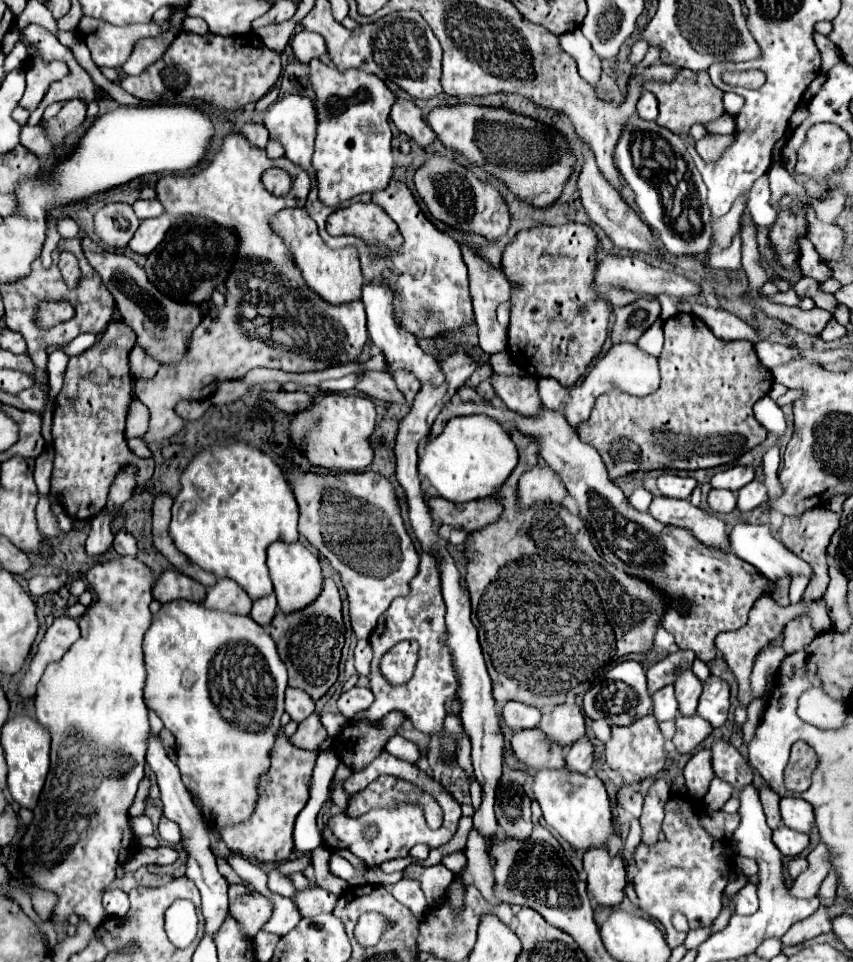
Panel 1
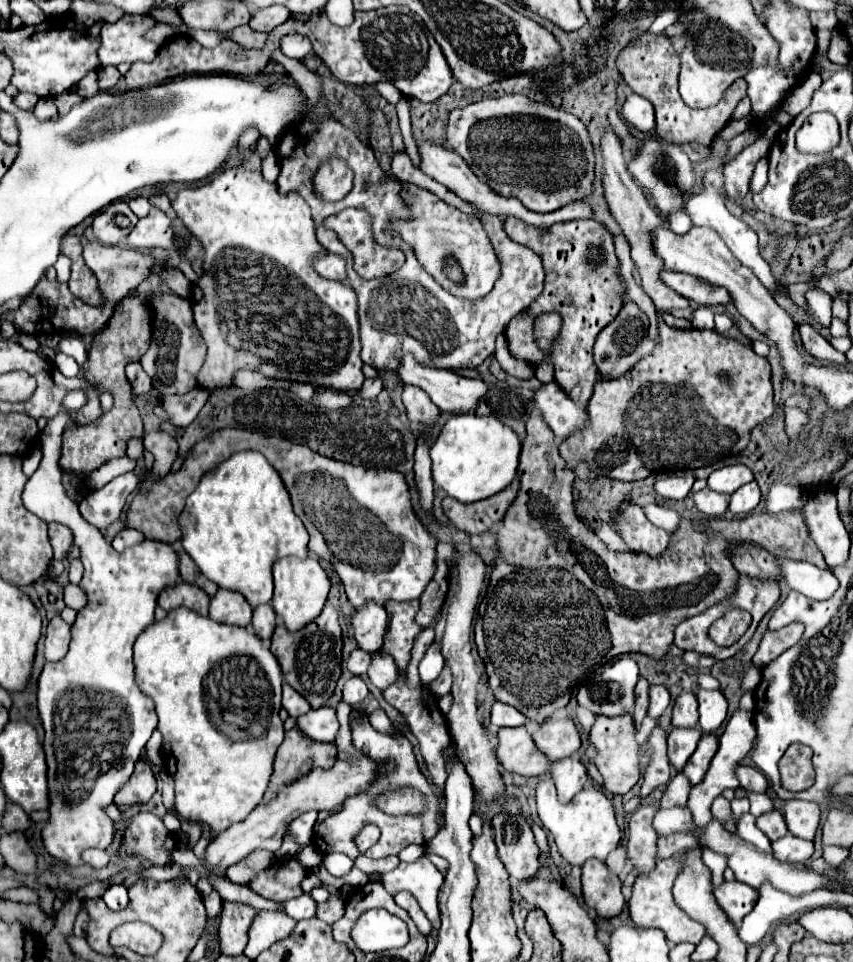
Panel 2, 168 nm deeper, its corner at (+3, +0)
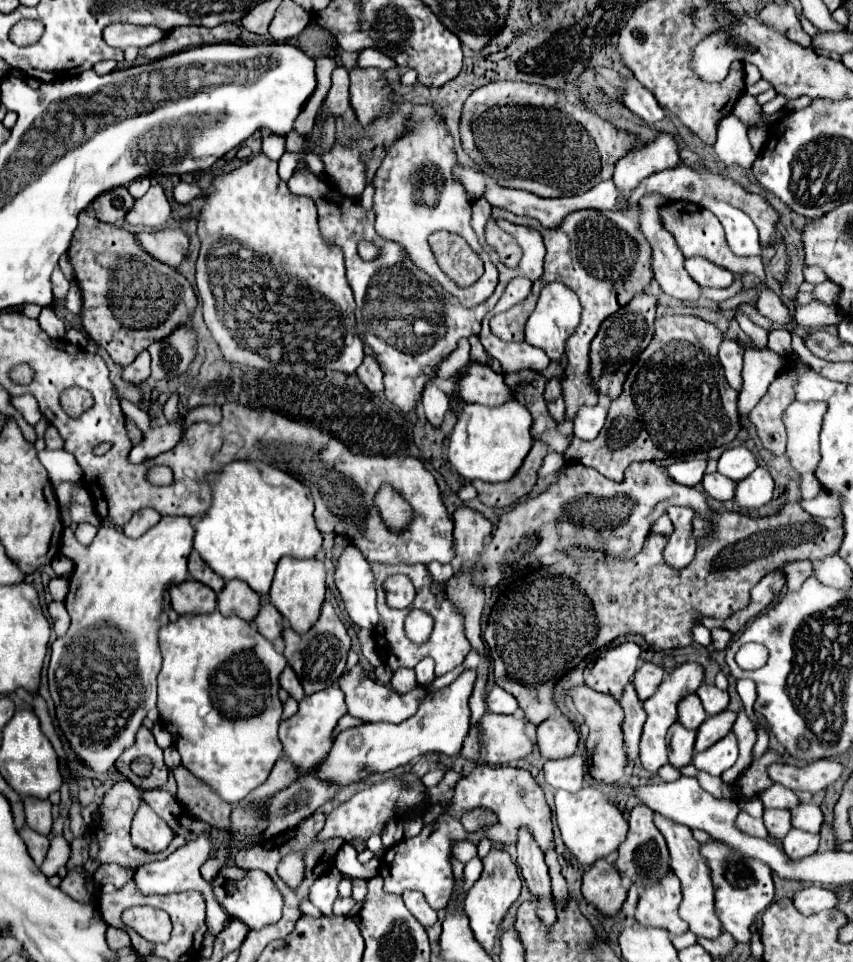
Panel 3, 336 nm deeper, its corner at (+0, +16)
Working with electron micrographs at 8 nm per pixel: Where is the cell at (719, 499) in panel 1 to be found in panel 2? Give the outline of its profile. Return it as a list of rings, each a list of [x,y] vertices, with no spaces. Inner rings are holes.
[[[703,488],[701,492],[695,492],[693,500],[695,500],[695,506],[709,518],[723,516],[727,512],[727,506],[729,506],[727,496],[725,494],[717,494],[711,488]]]

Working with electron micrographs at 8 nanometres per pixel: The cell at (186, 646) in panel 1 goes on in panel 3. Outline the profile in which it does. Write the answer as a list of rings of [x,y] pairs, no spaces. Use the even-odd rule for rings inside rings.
[[[220,612],[178,616],[176,622],[168,622],[160,628],[158,644],[164,658],[158,674],[160,720],[174,738],[174,748],[182,756],[182,766],[210,786],[224,802],[234,806],[268,778],[274,762],[282,756],[278,738],[282,720],[278,680],[286,660],[264,636],[260,636],[258,630],[252,628],[250,622],[244,622],[238,616],[226,618]],[[226,662],[228,674],[218,674]]]

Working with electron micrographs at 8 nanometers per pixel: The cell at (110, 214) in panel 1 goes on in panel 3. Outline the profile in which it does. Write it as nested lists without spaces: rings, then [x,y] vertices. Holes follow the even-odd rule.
[[[126,186],[114,188],[112,192],[104,192],[100,194],[94,202],[94,214],[100,222],[108,222],[108,224],[120,224],[124,220],[124,216],[130,212],[134,204],[134,198],[130,196]]]

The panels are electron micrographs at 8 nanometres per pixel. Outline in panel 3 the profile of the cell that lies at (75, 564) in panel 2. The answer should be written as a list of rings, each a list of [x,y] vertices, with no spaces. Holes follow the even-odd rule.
[[[80,524],[80,526],[74,530],[74,536],[76,536],[76,540],[78,540],[80,544],[88,546],[88,544],[92,542],[92,538],[96,536],[96,528],[90,526],[90,524]]]

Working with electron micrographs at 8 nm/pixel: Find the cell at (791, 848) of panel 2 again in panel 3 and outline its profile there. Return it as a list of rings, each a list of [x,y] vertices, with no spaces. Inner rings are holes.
[[[792,828],[784,840],[782,840],[782,846],[784,846],[784,852],[792,858],[792,860],[800,860],[800,858],[806,858],[810,854],[814,854],[818,850],[818,842],[820,842],[820,836],[818,834],[808,834],[804,830],[798,830],[798,828]]]

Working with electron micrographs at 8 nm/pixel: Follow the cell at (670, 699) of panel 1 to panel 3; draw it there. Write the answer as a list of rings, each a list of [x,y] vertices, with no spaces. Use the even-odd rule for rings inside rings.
[[[646,662],[638,672],[636,672],[636,692],[638,692],[638,698],[640,700],[648,700],[656,688],[662,684],[666,676],[666,670],[662,666],[656,666],[656,664],[650,664]]]

